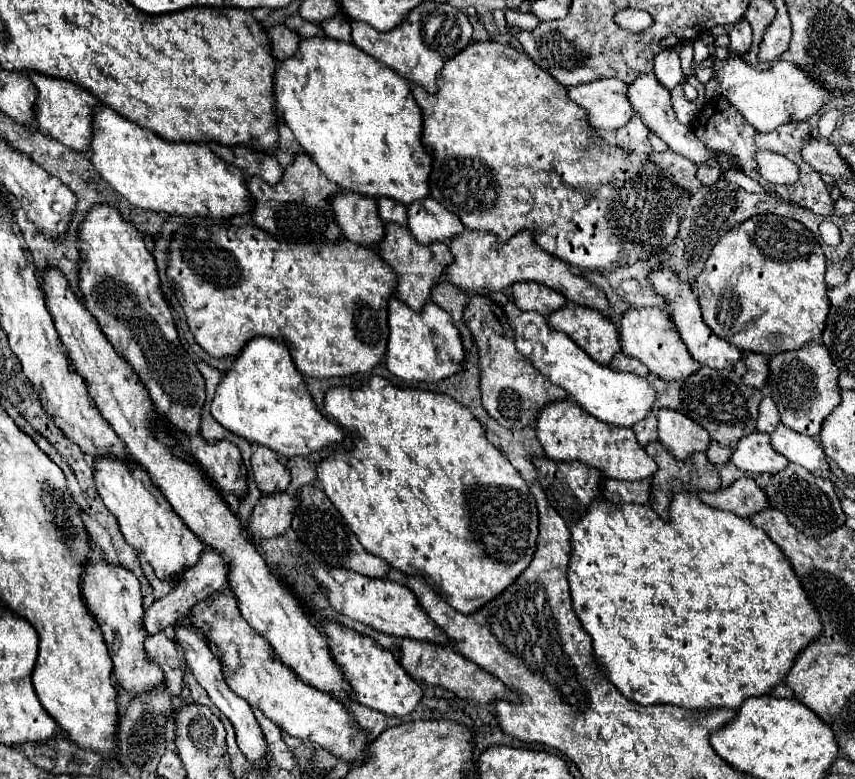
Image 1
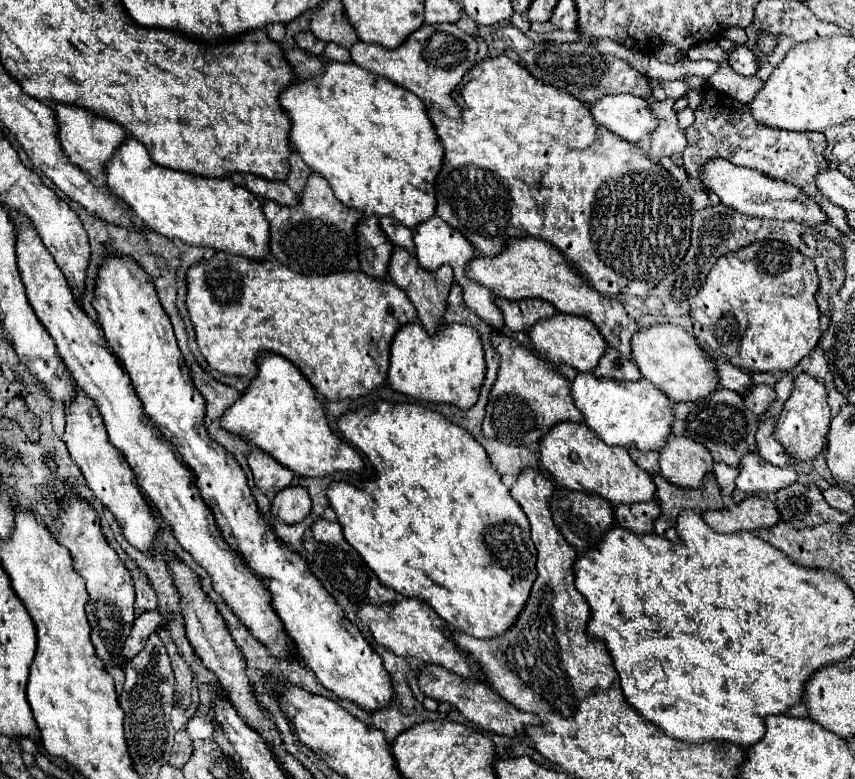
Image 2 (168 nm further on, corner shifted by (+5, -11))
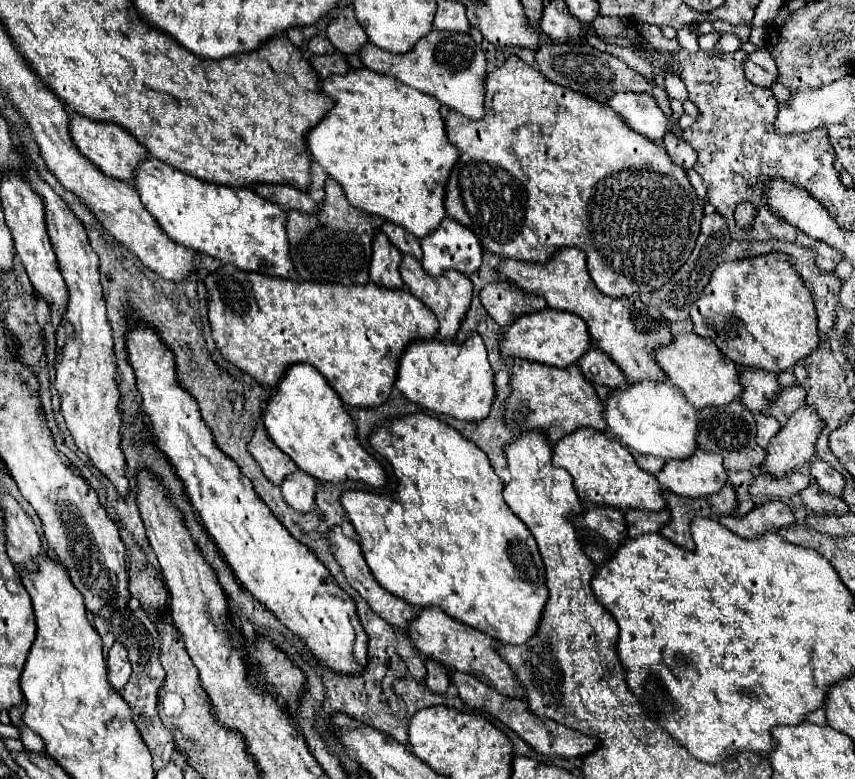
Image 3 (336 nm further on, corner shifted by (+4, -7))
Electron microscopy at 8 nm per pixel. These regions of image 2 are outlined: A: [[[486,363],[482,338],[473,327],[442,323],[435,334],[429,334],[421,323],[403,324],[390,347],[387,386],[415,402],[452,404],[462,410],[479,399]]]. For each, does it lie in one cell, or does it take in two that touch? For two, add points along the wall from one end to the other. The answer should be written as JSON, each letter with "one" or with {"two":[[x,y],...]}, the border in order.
{"A":"one"}

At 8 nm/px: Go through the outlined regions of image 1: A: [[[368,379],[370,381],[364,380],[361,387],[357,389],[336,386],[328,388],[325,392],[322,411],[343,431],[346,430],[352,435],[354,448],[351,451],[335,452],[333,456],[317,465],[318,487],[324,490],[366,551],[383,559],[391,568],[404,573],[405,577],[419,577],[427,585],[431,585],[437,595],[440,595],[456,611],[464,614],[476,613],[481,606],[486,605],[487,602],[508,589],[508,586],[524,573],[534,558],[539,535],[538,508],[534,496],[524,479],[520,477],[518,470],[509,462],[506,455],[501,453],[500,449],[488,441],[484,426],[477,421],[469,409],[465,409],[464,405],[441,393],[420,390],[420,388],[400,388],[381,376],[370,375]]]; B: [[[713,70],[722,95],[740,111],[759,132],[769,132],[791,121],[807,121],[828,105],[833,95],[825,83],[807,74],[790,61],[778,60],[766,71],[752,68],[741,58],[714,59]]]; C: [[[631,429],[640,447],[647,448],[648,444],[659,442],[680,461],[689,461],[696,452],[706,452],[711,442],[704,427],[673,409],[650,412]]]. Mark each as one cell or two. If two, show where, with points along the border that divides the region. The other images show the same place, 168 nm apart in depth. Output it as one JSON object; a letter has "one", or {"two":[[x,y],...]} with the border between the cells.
{"A":"one","B":"one","C":{"two":[[656,411],[656,426],[658,441]]}}

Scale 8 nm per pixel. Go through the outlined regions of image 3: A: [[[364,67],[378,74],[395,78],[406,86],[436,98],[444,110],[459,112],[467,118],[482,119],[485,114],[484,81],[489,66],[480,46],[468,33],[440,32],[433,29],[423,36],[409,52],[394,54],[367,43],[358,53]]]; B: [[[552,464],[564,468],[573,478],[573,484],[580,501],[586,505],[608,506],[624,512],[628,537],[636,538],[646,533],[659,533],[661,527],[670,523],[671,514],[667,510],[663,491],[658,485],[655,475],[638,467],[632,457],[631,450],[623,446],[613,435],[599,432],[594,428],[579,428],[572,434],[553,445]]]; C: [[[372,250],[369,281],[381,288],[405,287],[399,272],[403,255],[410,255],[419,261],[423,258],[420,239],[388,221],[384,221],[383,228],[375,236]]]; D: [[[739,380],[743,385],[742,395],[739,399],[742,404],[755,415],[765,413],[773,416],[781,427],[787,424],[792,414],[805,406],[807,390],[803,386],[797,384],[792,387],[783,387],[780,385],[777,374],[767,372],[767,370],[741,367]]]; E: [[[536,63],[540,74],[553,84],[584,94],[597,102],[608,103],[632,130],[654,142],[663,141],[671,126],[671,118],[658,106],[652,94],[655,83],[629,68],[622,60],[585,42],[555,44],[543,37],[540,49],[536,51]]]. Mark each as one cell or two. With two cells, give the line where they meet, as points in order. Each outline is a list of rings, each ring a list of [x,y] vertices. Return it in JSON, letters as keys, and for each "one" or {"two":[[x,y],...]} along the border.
{"A":"one","B":{"two":[[666,509],[648,511],[630,508],[624,512]]},"C":{"two":[[381,230],[389,241],[403,254]]},"D":{"two":[[783,387],[774,400],[765,413]]},"E":{"two":[[651,93],[649,91],[618,91],[608,102]]}}

